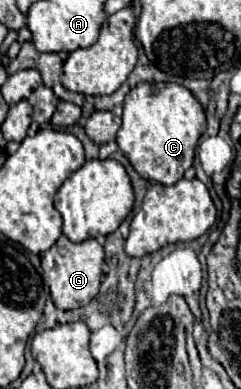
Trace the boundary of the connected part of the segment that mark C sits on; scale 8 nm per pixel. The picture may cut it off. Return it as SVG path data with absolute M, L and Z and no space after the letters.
M141 82L125 96L117 144L145 180L175 184L193 166L195 146L205 130L205 110L191 90L175 82Z

